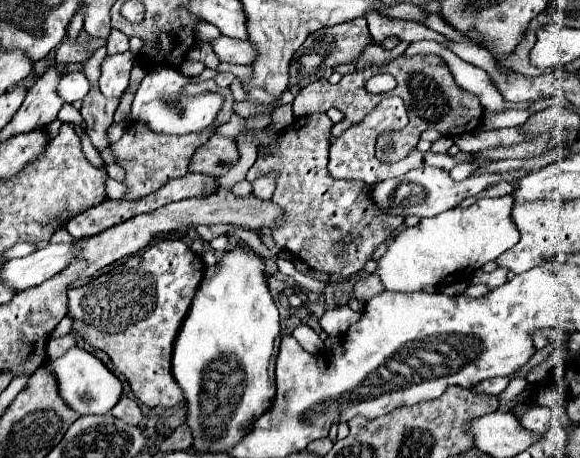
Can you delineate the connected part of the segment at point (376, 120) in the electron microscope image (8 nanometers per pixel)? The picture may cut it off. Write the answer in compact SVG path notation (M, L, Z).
M388 96L384 98L376 108L374 112L370 112L370 116L366 116L366 120L354 128L348 128L342 136L334 138L332 146L330 146L330 164L328 164L328 170L330 174L334 174L334 178L342 178L342 180L362 180L366 184L378 184L378 182L384 182L388 178L396 178L396 176L402 176L414 168L420 168L420 166L436 166L436 168L446 168L450 172L452 166L456 166L456 160L448 154L436 154L432 150L428 152L420 152L418 148L410 150L410 154L398 162L392 162L392 164L386 164L382 160L376 158L376 140L380 134L386 134L386 132L394 132L394 130L402 130L404 126L408 124L408 116L406 116L406 108L402 104L402 98L398 96Z

